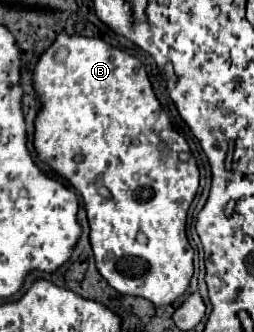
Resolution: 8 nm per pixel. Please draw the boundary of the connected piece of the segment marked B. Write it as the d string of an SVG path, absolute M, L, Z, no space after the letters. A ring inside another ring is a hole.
M60 33L56 37L56 41L40 55L34 71L32 71L32 85L34 85L34 91L36 91L36 97L40 101L40 111L34 119L34 149L36 149L36 155L42 163L46 163L50 169L54 169L60 177L64 177L84 199L84 207L86 207L86 215L88 215L88 225L90 225L90 245L92 245L92 251L94 251L94 261L96 261L96 269L100 271L100 275L108 281L110 287L114 287L118 293L124 293L124 295L138 295L138 297L144 297L148 301L152 301L156 307L162 307L162 305L172 305L178 297L182 297L190 285L190 279L194 275L194 249L190 247L188 243L188 237L186 237L186 215L188 215L188 207L192 205L192 199L198 191L198 167L196 167L196 161L180 161L178 153L186 153L188 151L188 143L182 135L178 135L174 129L172 129L172 123L168 119L168 115L162 111L154 91L152 91L152 85L150 85L150 79L144 71L144 65L120 51L120 49L114 49L112 45L104 43L104 40L100 37L86 37L81 35L66 35L66 33ZM58 47L66 47L68 49L68 57L62 61L62 63L56 63L54 61L54 53Z

